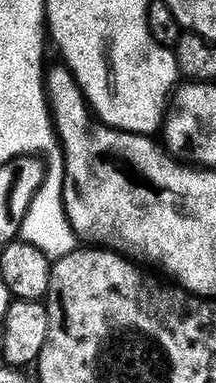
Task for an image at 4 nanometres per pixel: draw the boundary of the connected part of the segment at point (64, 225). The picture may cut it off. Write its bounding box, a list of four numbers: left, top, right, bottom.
[19,127,78,261]

